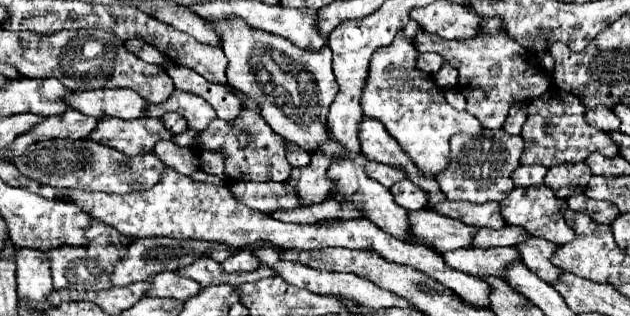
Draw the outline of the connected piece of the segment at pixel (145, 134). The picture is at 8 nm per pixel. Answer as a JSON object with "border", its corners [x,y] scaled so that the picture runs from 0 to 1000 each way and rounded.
{"border":[[[159,370],[159,402],[152,402],[140,440],[181,465],[184,478],[210,497],[241,478],[254,440],[273,440],[273,421],[257,396],[254,377],[244,370],[222,370],[210,383]]]}

